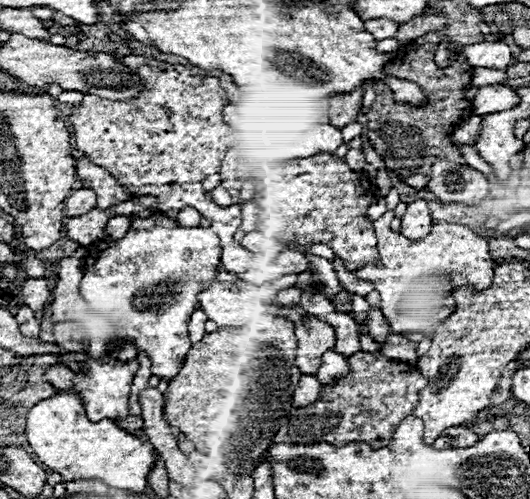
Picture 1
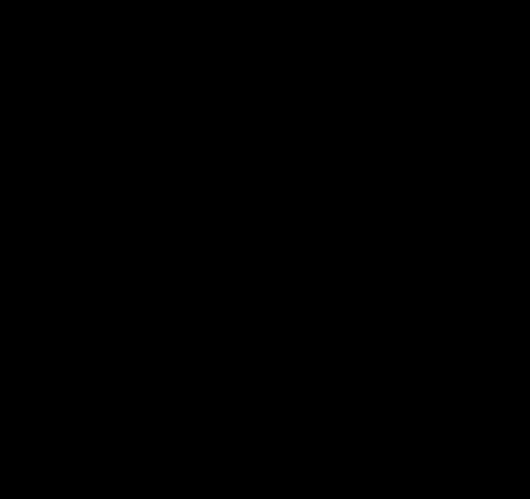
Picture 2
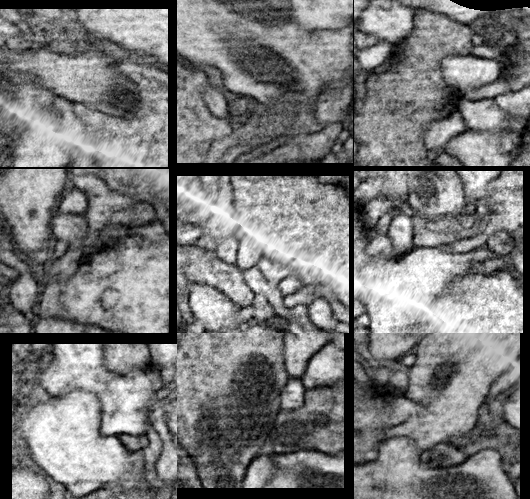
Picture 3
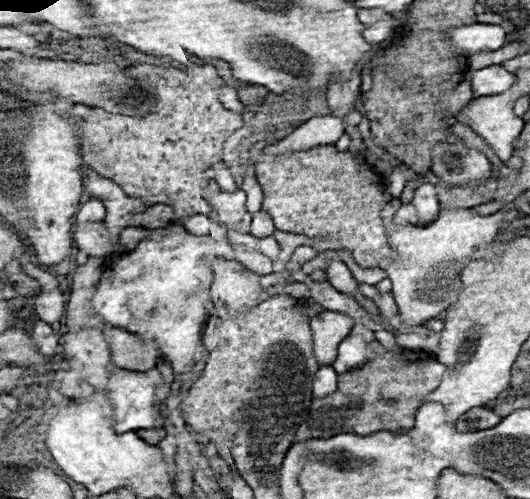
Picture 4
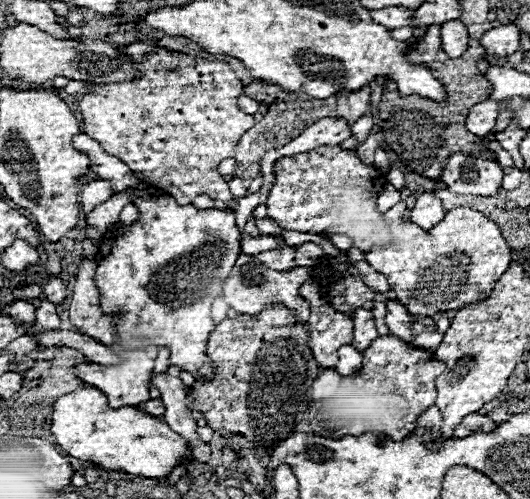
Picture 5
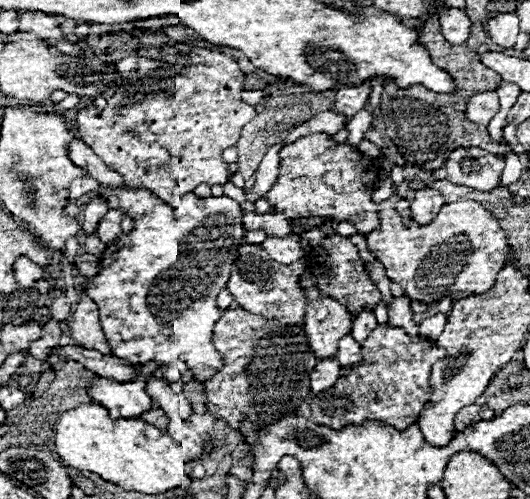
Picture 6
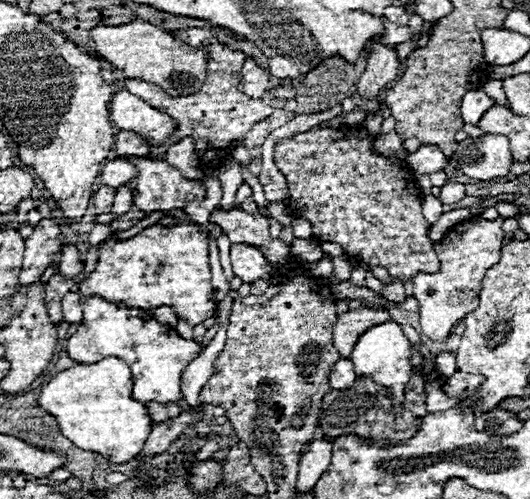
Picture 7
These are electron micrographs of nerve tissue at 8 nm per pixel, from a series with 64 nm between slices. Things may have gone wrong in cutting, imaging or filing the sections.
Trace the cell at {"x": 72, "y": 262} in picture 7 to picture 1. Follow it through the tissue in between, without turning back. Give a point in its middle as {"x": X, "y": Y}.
{"x": 35, "y": 293}

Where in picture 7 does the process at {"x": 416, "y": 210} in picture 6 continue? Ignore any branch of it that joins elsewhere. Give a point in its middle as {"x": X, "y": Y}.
{"x": 451, "y": 194}

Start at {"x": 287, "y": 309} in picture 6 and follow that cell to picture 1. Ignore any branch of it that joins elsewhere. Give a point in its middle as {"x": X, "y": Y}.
{"x": 228, "y": 302}

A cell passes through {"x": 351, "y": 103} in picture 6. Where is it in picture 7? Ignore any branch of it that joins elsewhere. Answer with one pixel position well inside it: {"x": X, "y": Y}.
{"x": 384, "y": 66}

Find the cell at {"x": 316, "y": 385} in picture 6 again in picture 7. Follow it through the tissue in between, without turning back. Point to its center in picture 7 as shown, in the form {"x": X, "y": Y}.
{"x": 342, "y": 375}

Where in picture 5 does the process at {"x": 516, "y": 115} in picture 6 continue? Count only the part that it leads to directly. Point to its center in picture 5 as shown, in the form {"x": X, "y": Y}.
{"x": 527, "y": 117}

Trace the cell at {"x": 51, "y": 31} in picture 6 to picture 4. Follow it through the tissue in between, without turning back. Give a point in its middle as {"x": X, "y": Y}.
{"x": 7, "y": 37}

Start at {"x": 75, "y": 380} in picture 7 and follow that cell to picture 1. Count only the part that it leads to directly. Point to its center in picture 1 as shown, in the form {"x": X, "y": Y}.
{"x": 61, "y": 436}

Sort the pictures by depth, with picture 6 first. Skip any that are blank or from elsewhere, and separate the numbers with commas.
6, 5, 1, 4, 3, 7

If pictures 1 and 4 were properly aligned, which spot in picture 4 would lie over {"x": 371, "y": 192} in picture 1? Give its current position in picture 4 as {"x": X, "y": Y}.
{"x": 376, "y": 181}

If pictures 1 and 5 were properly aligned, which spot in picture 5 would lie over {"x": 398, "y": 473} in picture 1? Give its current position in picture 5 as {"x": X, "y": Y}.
{"x": 420, "y": 461}

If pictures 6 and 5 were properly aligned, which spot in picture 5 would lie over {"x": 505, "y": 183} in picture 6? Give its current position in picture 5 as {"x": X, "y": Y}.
{"x": 505, "y": 195}

